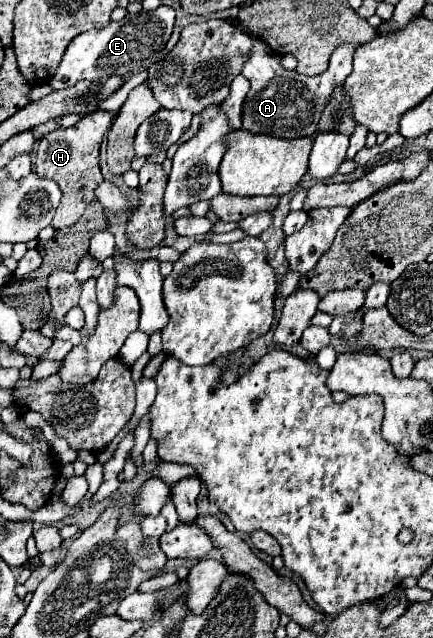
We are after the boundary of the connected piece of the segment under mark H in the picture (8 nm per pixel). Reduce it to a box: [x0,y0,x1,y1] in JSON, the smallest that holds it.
[35,111,115,229]

